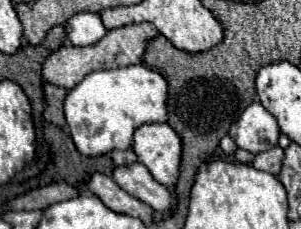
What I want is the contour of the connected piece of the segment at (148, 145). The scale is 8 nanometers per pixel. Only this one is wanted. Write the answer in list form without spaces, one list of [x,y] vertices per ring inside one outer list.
[[[147,123],[135,131],[133,151],[155,181],[173,187],[179,179],[181,137],[167,123]]]

